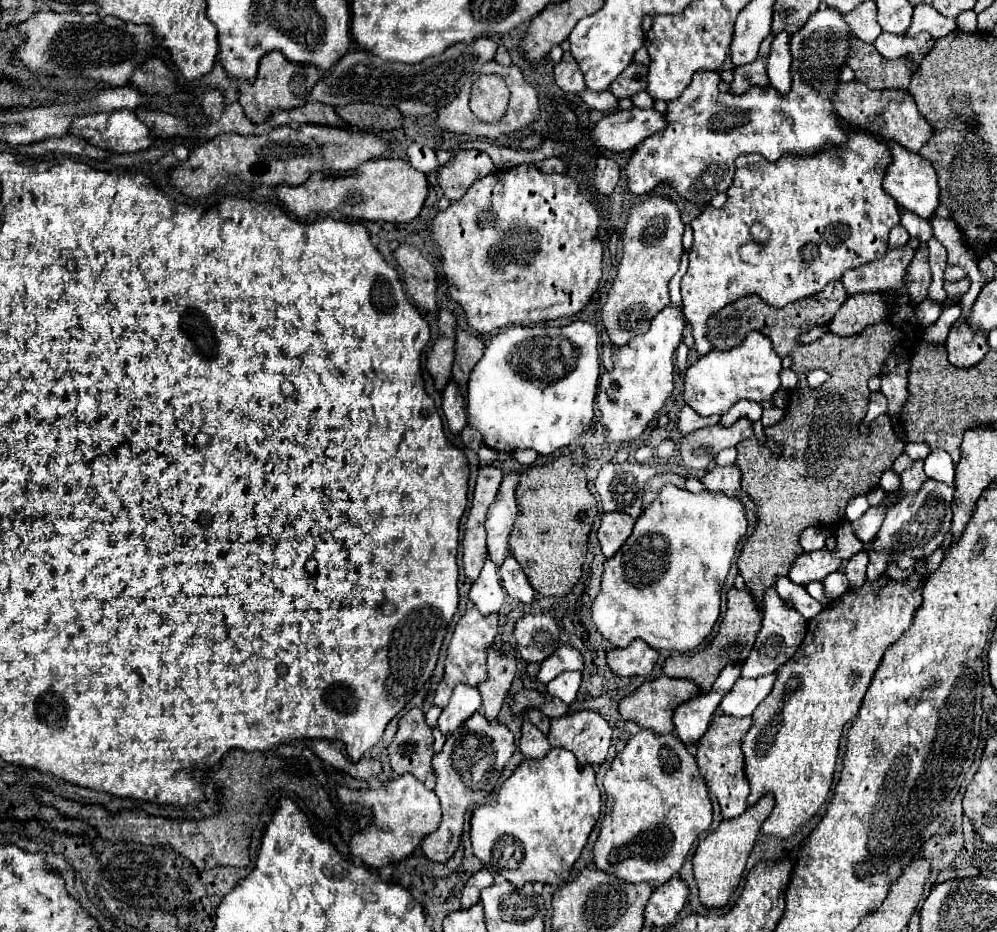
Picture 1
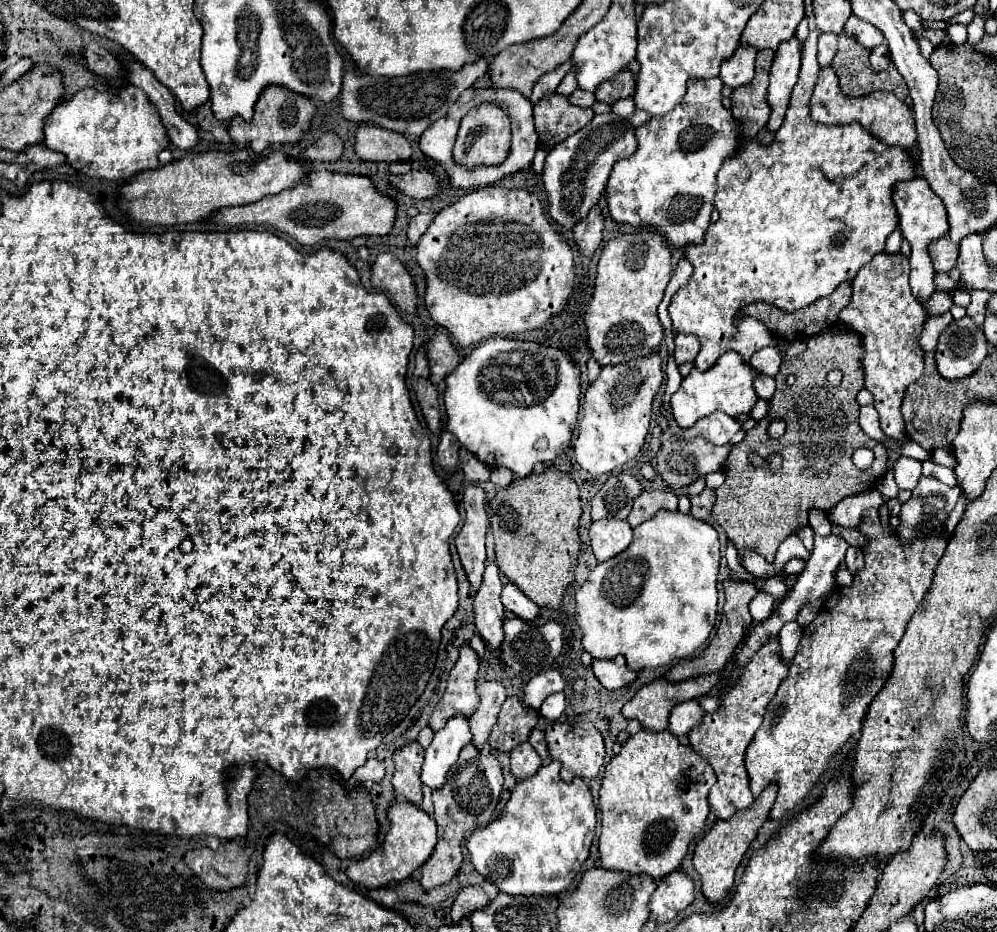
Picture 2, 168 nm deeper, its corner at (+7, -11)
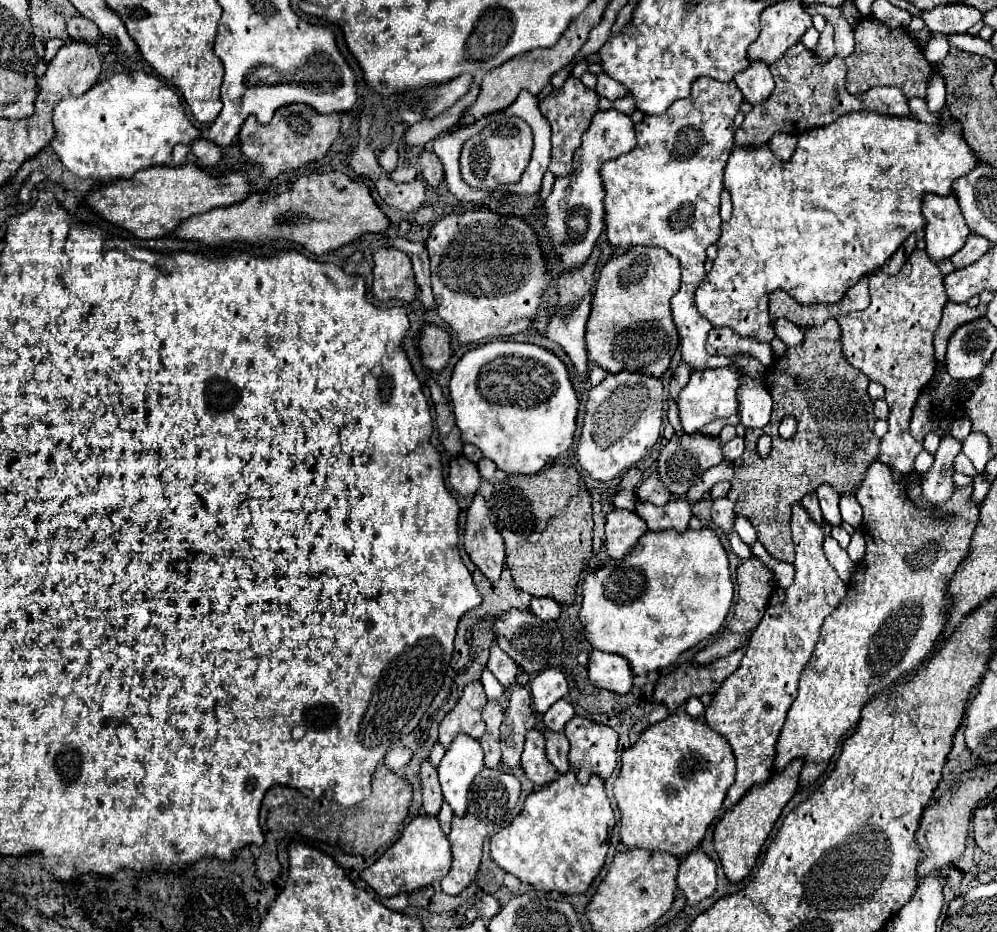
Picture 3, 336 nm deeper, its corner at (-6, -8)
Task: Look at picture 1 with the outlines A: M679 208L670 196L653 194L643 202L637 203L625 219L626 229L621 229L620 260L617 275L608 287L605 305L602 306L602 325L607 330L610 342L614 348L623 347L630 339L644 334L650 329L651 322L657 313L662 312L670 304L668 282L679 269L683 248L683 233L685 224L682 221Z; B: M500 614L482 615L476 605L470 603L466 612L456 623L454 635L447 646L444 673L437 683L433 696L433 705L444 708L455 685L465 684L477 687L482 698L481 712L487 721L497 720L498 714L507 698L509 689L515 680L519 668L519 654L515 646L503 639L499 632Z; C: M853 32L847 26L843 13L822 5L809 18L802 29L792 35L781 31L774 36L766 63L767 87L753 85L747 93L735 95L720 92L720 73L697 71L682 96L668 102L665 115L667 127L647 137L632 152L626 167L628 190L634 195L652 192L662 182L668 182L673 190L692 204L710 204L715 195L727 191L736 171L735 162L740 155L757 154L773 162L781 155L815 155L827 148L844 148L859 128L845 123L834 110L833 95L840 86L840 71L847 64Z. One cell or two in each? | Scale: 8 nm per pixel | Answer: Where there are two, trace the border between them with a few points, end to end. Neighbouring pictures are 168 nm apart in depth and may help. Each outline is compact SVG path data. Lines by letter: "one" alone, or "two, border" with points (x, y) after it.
A: one
B: two, border (499, 634), (486, 648), (486, 677), (477, 686)
C: two, border (791, 35), (788, 44), (791, 57), (790, 88), (787, 92), (780, 92), (769, 84)

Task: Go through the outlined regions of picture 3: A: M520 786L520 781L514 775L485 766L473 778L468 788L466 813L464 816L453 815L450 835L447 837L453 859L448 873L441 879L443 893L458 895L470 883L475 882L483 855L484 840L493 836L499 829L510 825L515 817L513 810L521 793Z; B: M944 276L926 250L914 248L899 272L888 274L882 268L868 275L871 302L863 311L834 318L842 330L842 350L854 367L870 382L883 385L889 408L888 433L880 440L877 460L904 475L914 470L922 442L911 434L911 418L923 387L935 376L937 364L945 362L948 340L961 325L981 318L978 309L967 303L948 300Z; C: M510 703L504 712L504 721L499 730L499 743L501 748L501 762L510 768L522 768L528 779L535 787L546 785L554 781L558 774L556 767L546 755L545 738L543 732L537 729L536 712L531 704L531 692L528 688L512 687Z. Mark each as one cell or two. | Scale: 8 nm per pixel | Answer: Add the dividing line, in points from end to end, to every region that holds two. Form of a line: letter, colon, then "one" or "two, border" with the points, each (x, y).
A: one
B: two, border (948, 300), (943, 306), (940, 320), (932, 336), (934, 355), (938, 362)
C: two, border (535, 728), (531, 728), (524, 734), (524, 742), (519, 760), (521, 766)

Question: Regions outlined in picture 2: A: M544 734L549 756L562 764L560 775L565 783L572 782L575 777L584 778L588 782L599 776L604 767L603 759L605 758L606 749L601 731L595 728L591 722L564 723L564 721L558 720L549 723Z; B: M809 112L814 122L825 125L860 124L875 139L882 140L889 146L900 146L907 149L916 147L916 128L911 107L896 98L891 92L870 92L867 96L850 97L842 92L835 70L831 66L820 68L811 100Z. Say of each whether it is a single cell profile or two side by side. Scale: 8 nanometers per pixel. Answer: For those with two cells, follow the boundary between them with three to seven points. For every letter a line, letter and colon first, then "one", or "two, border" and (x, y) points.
A: one
B: one

